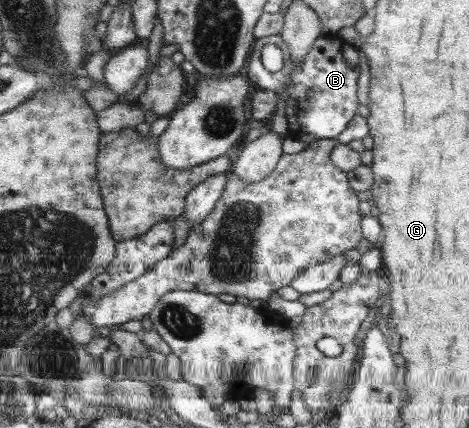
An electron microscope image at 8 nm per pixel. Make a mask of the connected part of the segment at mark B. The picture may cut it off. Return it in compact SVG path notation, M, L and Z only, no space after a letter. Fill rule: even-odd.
M278 34L259 38L250 51L248 75L250 83L264 91L273 91L280 101L284 101L284 113L288 124L287 137L311 144L321 139L336 139L344 131L348 121L356 115L356 79L358 79L359 50L342 41L336 34L318 37L303 57L301 66L295 66L288 53L286 43ZM272 44L285 52L285 60L280 71L270 73L260 63L262 45Z

